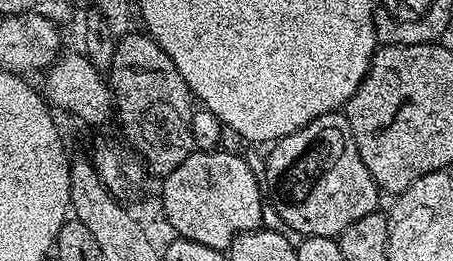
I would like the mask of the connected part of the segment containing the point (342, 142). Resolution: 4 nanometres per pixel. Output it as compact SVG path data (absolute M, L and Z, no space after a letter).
M342 112L326 113L297 131L282 134L270 149L262 173L270 208L281 215L287 229L297 231L303 238L338 238L349 223L357 223L361 215L380 208L379 184L369 175L365 163L361 163L361 151L357 151L357 143Z

